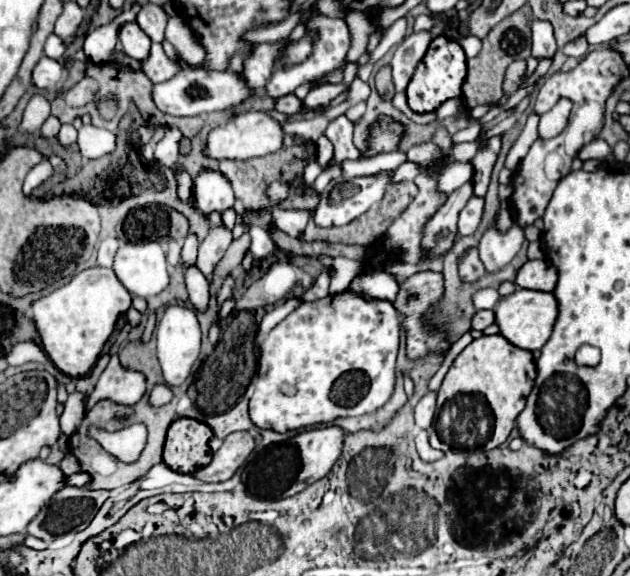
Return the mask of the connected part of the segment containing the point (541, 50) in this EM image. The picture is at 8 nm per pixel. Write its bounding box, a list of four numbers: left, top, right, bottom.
[532,21,558,59]

